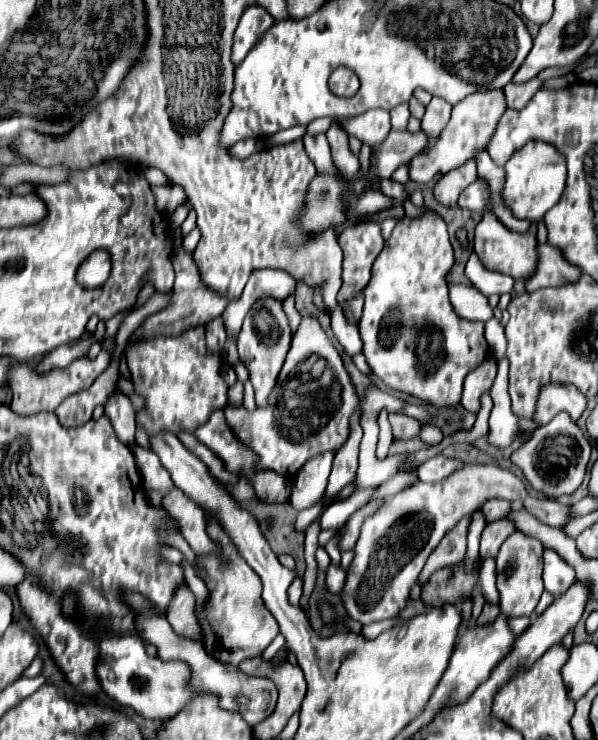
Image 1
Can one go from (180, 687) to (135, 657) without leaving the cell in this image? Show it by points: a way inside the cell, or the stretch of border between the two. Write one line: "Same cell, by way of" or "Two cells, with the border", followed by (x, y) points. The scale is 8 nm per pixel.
Same cell, by way of (159, 677)

